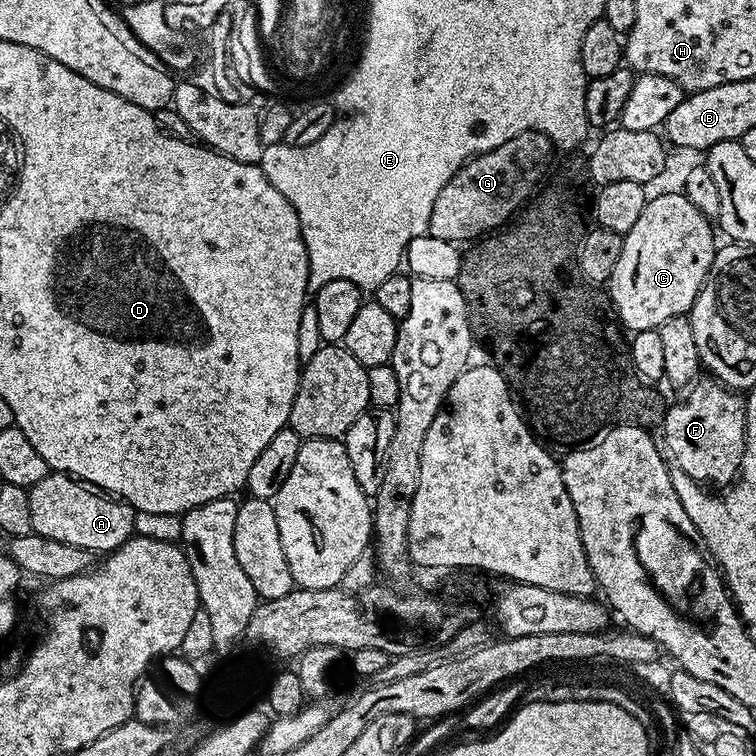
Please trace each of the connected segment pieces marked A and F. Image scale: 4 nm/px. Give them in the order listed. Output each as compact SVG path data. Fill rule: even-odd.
M49 471L48 476L42 478L42 482L28 489L28 497L30 498L32 530L42 534L42 538L55 538L58 542L70 542L70 546L82 546L82 550L90 550L94 554L107 554L122 547L132 539L137 531L138 513L132 505L77 480L75 476Z
M697 379L687 389L688 397L680 400L676 405L665 411L662 421L664 428L664 444L668 447L667 455L676 459L676 464L692 480L701 480L704 484L728 484L731 485L737 479L740 471L740 463L744 457L744 440L748 436L748 423L746 422L746 400L739 391L729 390L715 379Z

